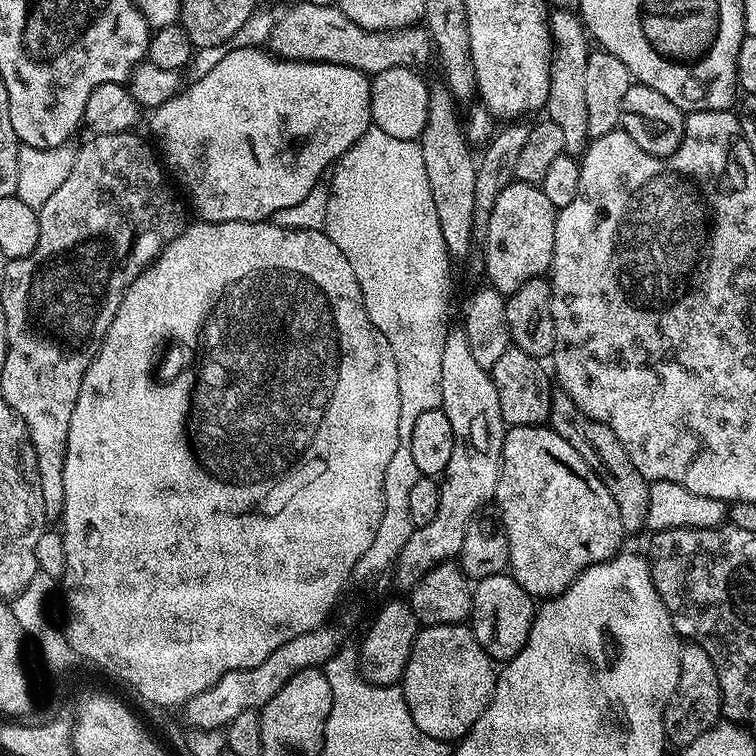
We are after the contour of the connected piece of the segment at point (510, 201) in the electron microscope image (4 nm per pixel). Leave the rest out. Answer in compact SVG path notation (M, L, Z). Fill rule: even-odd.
M513 182L498 194L494 210L490 210L488 227L482 232L483 275L488 276L487 283L491 287L511 294L530 282L530 278L544 276L551 269L557 211L550 198L534 184Z

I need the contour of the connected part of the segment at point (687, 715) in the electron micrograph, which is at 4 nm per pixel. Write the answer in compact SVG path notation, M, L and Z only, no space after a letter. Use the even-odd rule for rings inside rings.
M688 642L680 650L680 681L674 697L674 706L664 713L664 734L669 745L677 744L680 750L692 744L696 738L706 734L722 716L722 697L718 674L710 654L696 644Z

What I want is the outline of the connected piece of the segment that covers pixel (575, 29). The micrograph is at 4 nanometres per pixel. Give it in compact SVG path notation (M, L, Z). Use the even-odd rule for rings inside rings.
M557 7L548 17L552 35L552 65L550 66L550 94L546 105L547 119L558 122L562 130L564 151L580 154L588 147L590 137L586 126L586 58L590 51L590 37L583 20L575 11Z

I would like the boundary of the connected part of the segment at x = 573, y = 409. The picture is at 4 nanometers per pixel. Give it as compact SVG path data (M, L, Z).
M562 390L553 391L552 413L548 415L547 423L559 436L566 438L566 442L570 442L570 446L574 446L574 450L578 450L578 454L582 454L582 458L586 458L588 465L602 478L606 490L610 490L610 498L614 498L614 503L618 505L625 533L632 534L639 528L643 529L646 525L649 481L638 474L638 466L630 462L630 454L626 454L622 442L618 442L614 430L587 416Z

